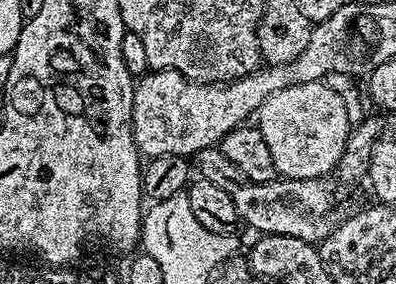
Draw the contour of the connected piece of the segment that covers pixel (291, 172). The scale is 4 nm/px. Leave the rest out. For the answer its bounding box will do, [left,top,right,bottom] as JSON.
[255,81,351,181]

